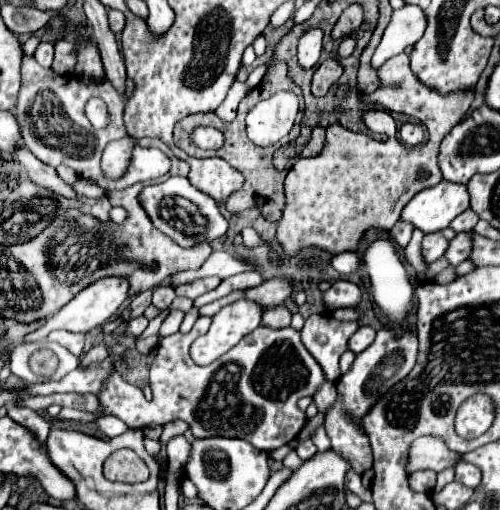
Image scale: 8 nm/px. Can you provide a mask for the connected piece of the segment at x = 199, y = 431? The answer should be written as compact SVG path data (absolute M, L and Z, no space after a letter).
M200 316L188 334L176 332L176 334L160 340L156 358L150 366L150 388L154 394L154 398L150 402L145 399L141 389L124 381L120 373L114 370L104 382L104 394L98 394L98 398L104 406L104 414L108 414L108 410L110 410L110 414L124 420L130 428L146 428L152 422L166 424L166 422L180 418L180 420L188 422L188 426L196 438L206 438L206 436L244 438L252 446L256 446L264 452L270 452L270 450L296 439L307 423L305 412L298 408L296 402L304 396L314 396L316 388L326 382L326 376L324 376L320 364L304 348L302 340L300 340L300 332L294 330L292 326L288 326L288 328L258 326L244 340L240 340L240 344L236 344L222 358L218 358L214 364L196 366L188 360L188 346L210 328L210 322L212 320L208 316Z

